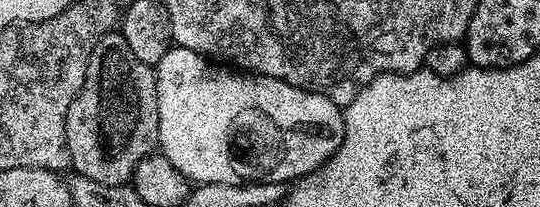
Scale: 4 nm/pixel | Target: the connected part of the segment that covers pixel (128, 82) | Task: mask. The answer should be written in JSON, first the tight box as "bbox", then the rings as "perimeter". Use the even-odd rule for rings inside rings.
{"bbox":[66,32,158,186],"perimeter":[[[111,32],[106,34],[100,40],[100,44],[96,44],[96,48],[92,52],[92,56],[88,60],[88,72],[84,84],[80,88],[80,92],[72,100],[72,104],[68,108],[68,116],[66,117],[66,151],[70,154],[70,165],[73,173],[83,174],[88,180],[96,180],[105,186],[124,186],[133,179],[134,170],[140,164],[140,160],[144,160],[148,155],[155,153],[158,146],[158,75],[155,67],[144,64],[144,60],[136,60],[132,48],[128,48],[128,40],[124,40],[124,36],[120,32]]]}

